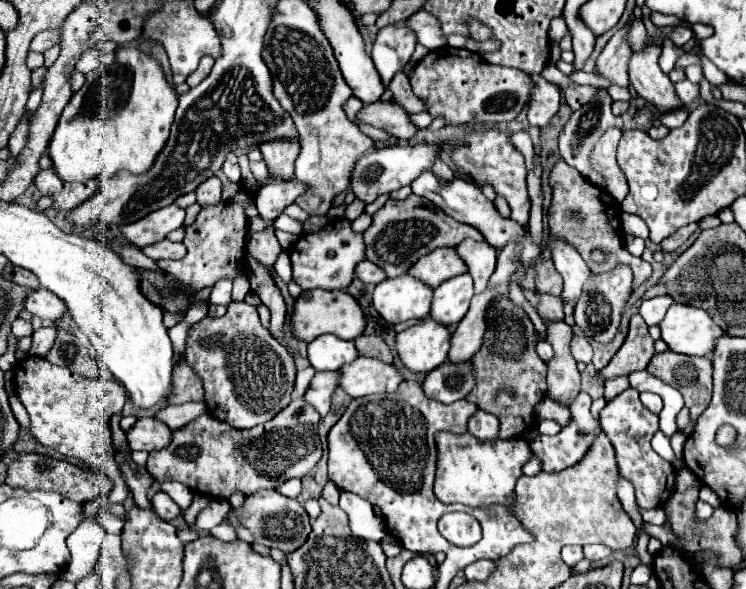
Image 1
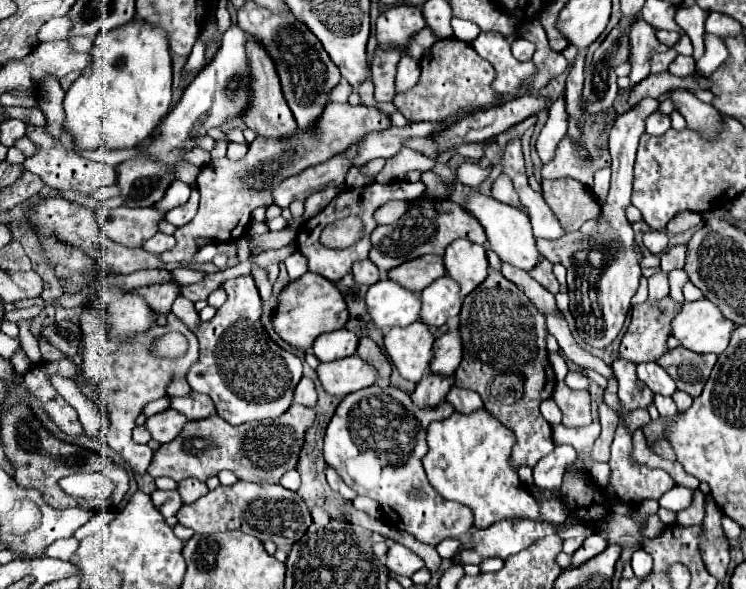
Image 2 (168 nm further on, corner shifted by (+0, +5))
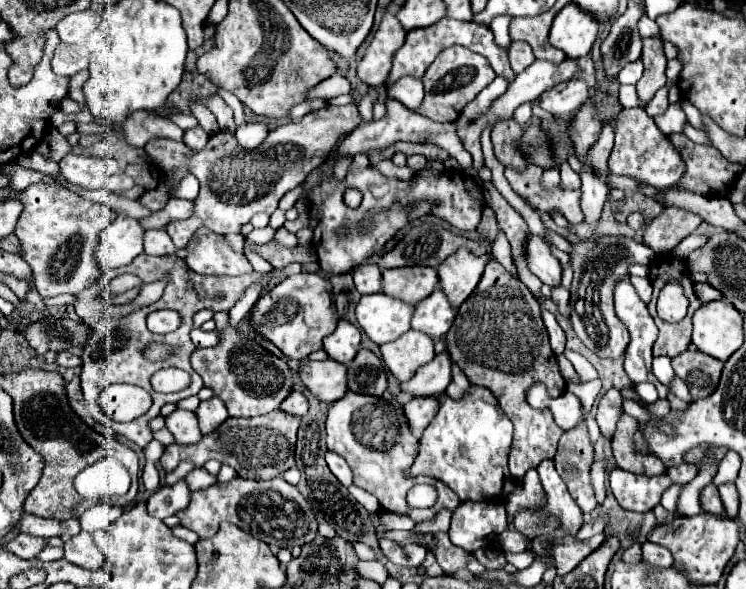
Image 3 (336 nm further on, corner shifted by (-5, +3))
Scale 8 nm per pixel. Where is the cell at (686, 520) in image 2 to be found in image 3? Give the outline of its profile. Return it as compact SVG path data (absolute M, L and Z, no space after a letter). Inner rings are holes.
M708 484L708 486L702 488L702 492L700 492L700 506L708 514L718 514L718 516L726 514L724 506L722 506L722 500L720 500L720 494L718 494L718 488L714 484Z

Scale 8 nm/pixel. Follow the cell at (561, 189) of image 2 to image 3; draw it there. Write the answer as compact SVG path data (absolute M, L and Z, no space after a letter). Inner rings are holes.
M568 162L560 164L560 174L562 174L562 188L570 188L570 190L580 188L580 176L568 166Z

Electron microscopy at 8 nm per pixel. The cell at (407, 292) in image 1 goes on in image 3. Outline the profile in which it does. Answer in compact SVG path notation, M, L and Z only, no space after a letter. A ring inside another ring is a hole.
M378 292L360 298L356 306L356 320L368 338L380 346L410 330L412 310L414 306Z

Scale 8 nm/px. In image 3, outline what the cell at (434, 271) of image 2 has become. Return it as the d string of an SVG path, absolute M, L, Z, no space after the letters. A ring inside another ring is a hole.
M384 268L382 270L382 292L398 298L406 304L418 304L434 292L438 284L434 268Z

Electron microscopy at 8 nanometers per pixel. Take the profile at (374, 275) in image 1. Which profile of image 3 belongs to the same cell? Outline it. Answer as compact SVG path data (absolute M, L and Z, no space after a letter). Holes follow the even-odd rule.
M360 264L354 270L354 284L360 294L376 294L382 290L380 268L376 264Z

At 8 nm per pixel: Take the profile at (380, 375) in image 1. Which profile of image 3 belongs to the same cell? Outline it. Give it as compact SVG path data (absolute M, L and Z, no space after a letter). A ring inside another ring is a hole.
M330 358L324 362L304 360L298 374L302 384L322 402L332 404L348 392L346 366L336 360L330 360Z

